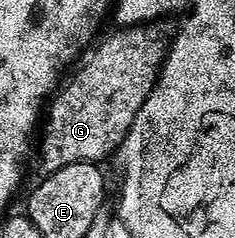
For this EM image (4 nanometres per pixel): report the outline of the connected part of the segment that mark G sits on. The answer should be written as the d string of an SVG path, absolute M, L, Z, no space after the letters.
M144 24L119 28L116 29L116 34L109 35L100 46L82 51L81 61L78 63L79 71L72 76L71 83L67 87L64 85L50 99L46 107L45 117L41 122L43 139L40 142L38 139L37 142L40 175L46 176L61 168L69 168L69 164L102 163L102 158L107 158L110 154L112 157L123 145L127 131L135 123L137 112L141 112L145 100L153 92L163 62L167 59L169 34L166 34L161 27L159 24Z

